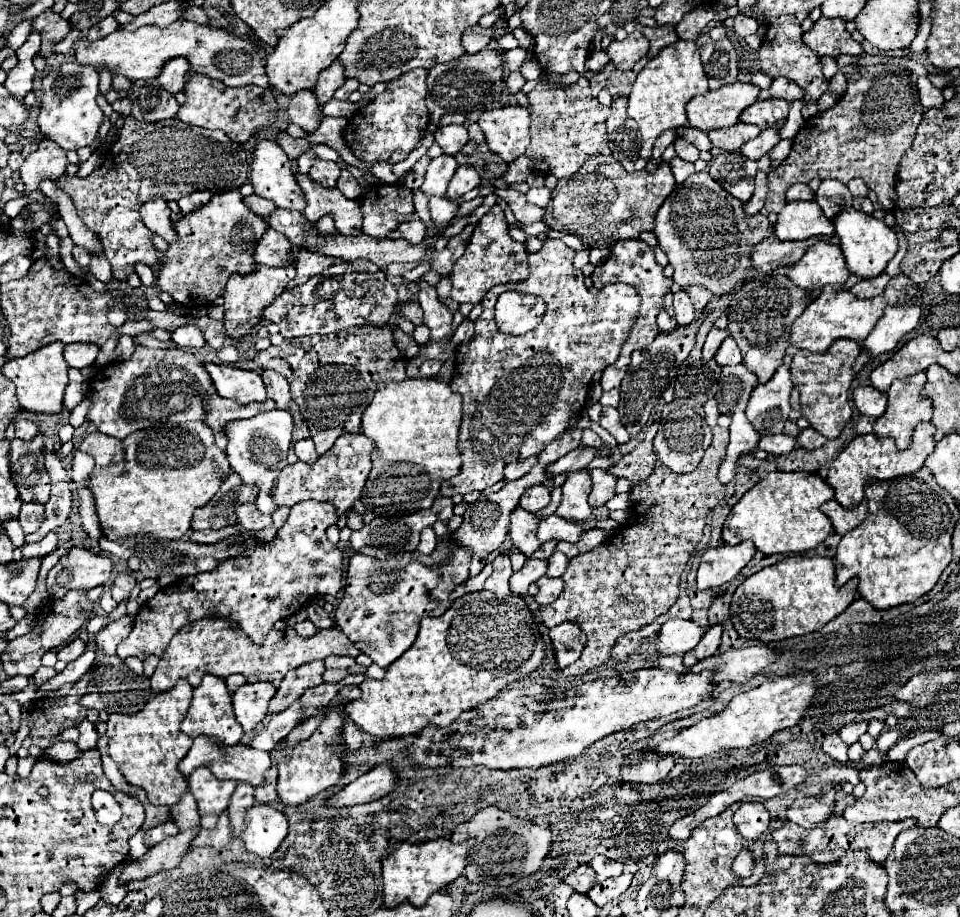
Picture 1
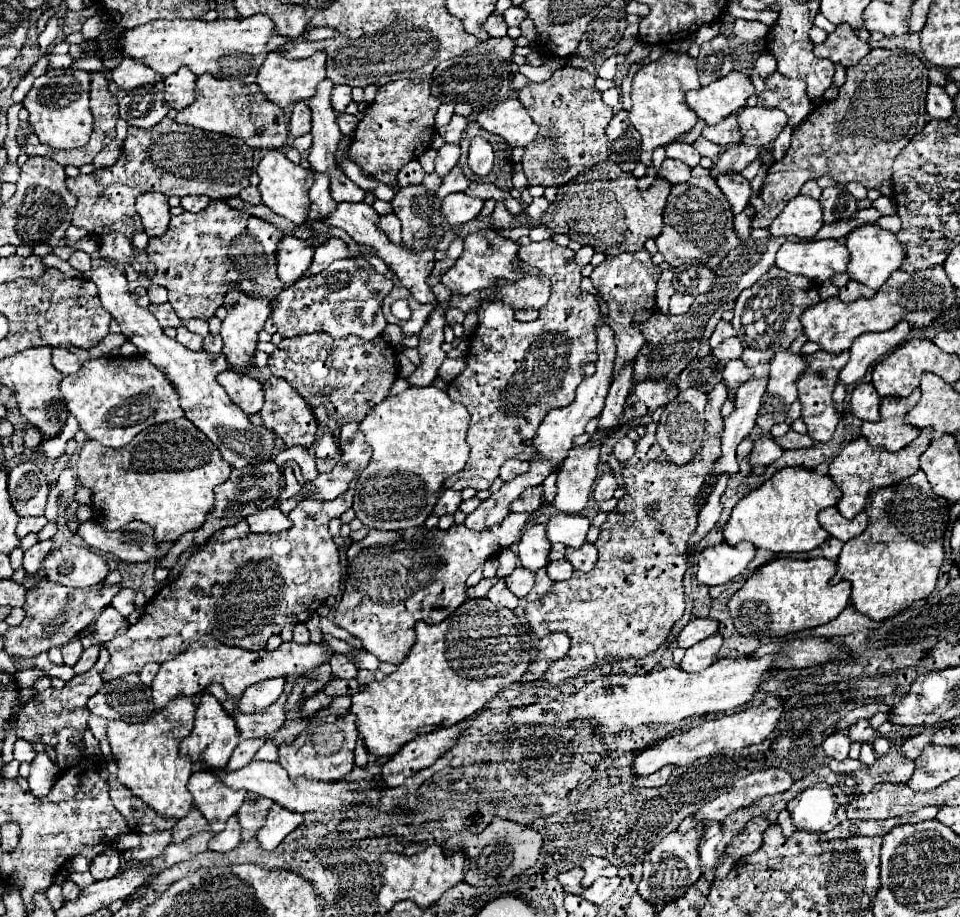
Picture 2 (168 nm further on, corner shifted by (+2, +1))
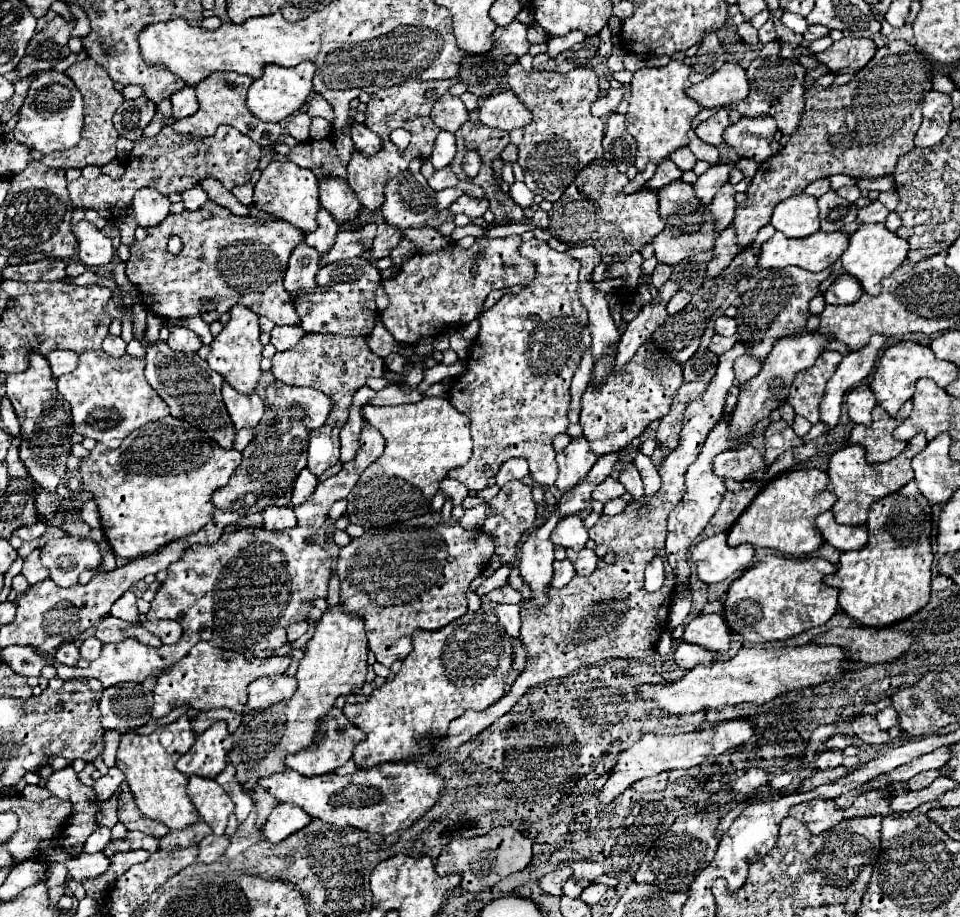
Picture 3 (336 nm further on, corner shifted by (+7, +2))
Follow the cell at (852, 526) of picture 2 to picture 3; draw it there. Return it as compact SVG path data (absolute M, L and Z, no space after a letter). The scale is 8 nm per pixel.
M832 511L820 513L816 517L816 525L818 525L824 541L834 545L840 551L860 549L868 539L866 525L840 525L840 523L836 523Z

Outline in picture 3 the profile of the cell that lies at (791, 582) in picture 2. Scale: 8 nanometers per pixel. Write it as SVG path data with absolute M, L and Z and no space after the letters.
M768 555L738 577L724 601L724 617L732 631L750 643L780 641L812 627L824 625L838 611L840 589L824 585L824 575L836 571L836 565L824 559L786 559Z

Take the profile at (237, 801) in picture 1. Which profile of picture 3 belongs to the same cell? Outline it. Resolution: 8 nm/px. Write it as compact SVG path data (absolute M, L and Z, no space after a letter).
M206 835L200 845L198 845L198 861L200 863L214 863L218 857L224 855L224 851L228 849L228 843L230 843L230 837L226 835Z

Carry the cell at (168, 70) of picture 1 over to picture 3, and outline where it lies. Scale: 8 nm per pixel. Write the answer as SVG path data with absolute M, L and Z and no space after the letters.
M184 87L180 91L174 91L170 95L170 101L172 101L172 115L176 119L194 115L198 111L198 99L194 93L194 87Z

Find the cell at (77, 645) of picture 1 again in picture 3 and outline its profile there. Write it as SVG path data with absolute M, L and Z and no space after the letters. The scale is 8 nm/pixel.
M62 643L58 649L56 649L56 661L58 663L64 663L64 665L76 665L78 659L80 659L80 653L78 653L78 647L74 643Z

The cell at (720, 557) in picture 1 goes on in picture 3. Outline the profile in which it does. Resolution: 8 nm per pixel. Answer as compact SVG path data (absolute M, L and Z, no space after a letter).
M720 533L716 537L698 543L692 549L690 557L696 565L700 581L710 585L728 579L736 571L748 569L754 557L754 547L748 543L730 547L726 543L726 533Z

